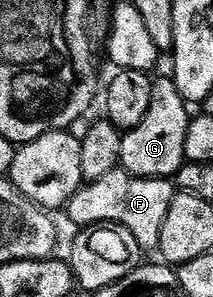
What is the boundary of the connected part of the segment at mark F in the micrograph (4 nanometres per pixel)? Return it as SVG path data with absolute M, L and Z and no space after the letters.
M116 168L95 182L80 186L77 193L68 200L65 214L68 214L79 228L100 224L122 226L135 237L140 251L154 251L158 247L162 225L165 224L166 213L169 212L176 193L177 186L174 181L166 178L137 178L122 168Z

